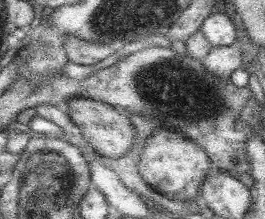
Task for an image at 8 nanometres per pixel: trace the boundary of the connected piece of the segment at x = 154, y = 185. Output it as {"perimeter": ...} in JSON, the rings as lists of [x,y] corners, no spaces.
{"perimeter":[[[163,127],[157,129],[157,133],[153,133],[151,141],[147,141],[139,163],[139,175],[153,191],[165,195],[167,199],[183,203],[193,203],[197,195],[201,197],[203,183],[211,179],[211,171],[213,171],[211,157],[209,153],[205,153],[201,145]]]}

